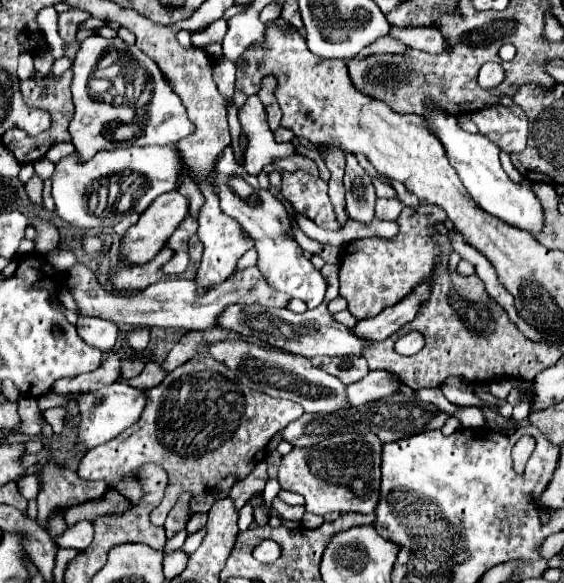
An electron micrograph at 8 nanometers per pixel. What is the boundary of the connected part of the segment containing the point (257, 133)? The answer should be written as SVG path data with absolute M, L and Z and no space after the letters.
M257 95L247 97L245 105L239 109L239 121L249 143L245 151L245 169L251 175L259 175L261 169L275 157L287 157L295 153L295 147L291 143L277 143L273 139L273 133L267 127L263 105L259 103Z

